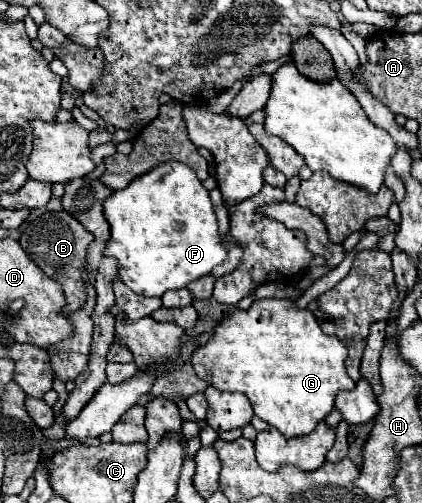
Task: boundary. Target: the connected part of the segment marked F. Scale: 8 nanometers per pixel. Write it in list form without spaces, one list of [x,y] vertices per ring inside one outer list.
[[[165,163],[147,175],[133,179],[125,189],[113,191],[103,203],[105,219],[111,225],[111,239],[105,255],[115,257],[121,281],[137,295],[161,297],[165,291],[183,289],[191,281],[205,277],[227,259],[227,249],[221,243],[217,217],[209,199],[209,191],[185,163]]]

